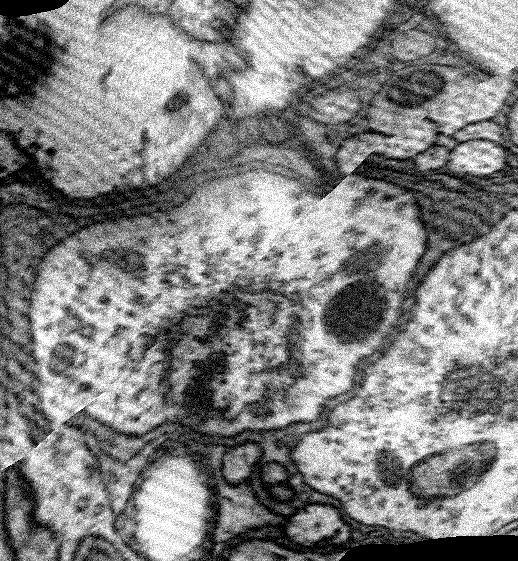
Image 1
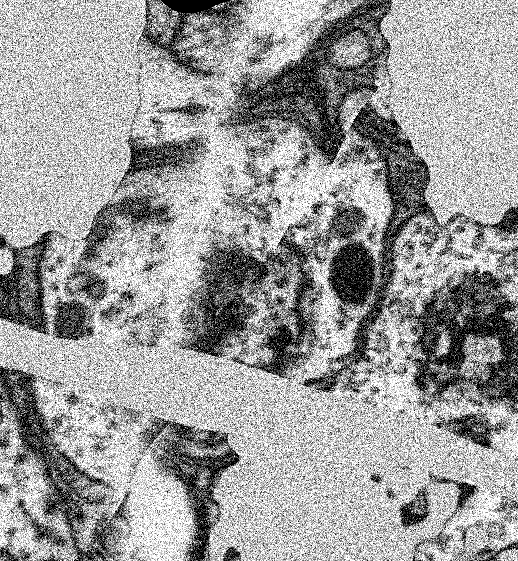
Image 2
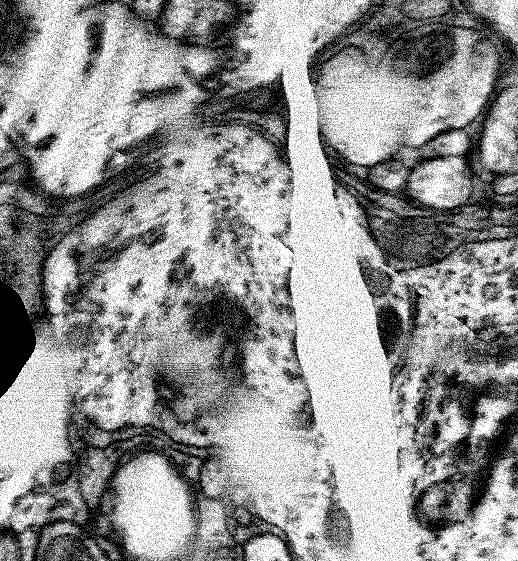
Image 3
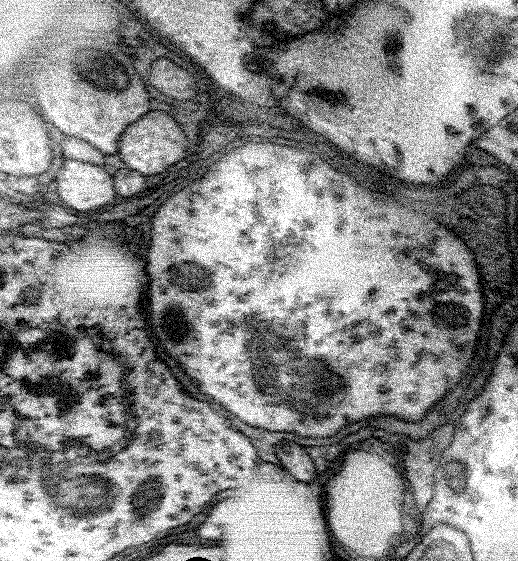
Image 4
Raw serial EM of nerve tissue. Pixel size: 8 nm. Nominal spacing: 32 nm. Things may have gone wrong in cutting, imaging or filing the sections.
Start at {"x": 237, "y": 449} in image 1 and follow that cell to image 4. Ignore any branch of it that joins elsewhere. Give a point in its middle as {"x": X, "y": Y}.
{"x": 294, "y": 458}

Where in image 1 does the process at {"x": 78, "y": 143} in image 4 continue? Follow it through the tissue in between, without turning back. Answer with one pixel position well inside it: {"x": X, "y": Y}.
{"x": 487, "y": 131}

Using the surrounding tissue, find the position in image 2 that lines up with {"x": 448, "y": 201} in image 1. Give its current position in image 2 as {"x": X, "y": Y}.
{"x": 418, "y": 175}

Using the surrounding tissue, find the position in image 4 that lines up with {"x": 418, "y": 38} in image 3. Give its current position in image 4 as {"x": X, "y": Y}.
{"x": 104, "y": 53}

